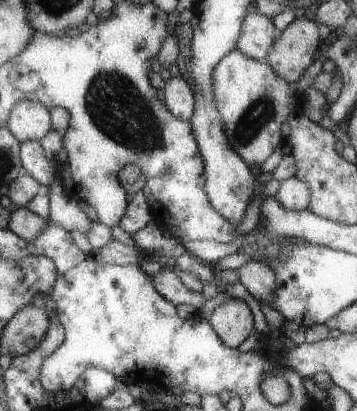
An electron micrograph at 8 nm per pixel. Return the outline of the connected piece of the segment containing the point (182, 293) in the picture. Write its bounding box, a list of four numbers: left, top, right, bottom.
[151,272,205,310]

